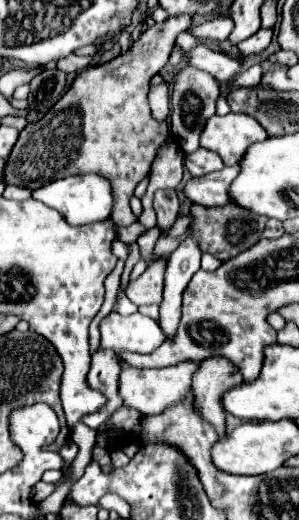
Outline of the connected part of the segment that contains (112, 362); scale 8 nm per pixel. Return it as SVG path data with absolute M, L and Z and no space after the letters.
M99 348L93 354L87 382L91 388L101 390L109 400L107 400L107 406L103 410L81 418L89 428L93 428L93 430L101 428L101 424L105 424L105 420L109 420L109 416L113 416L113 412L117 412L117 408L123 406L123 400L121 400L119 390L117 390L119 388L119 374L121 374L123 366L125 364L121 362L121 358L115 350Z

